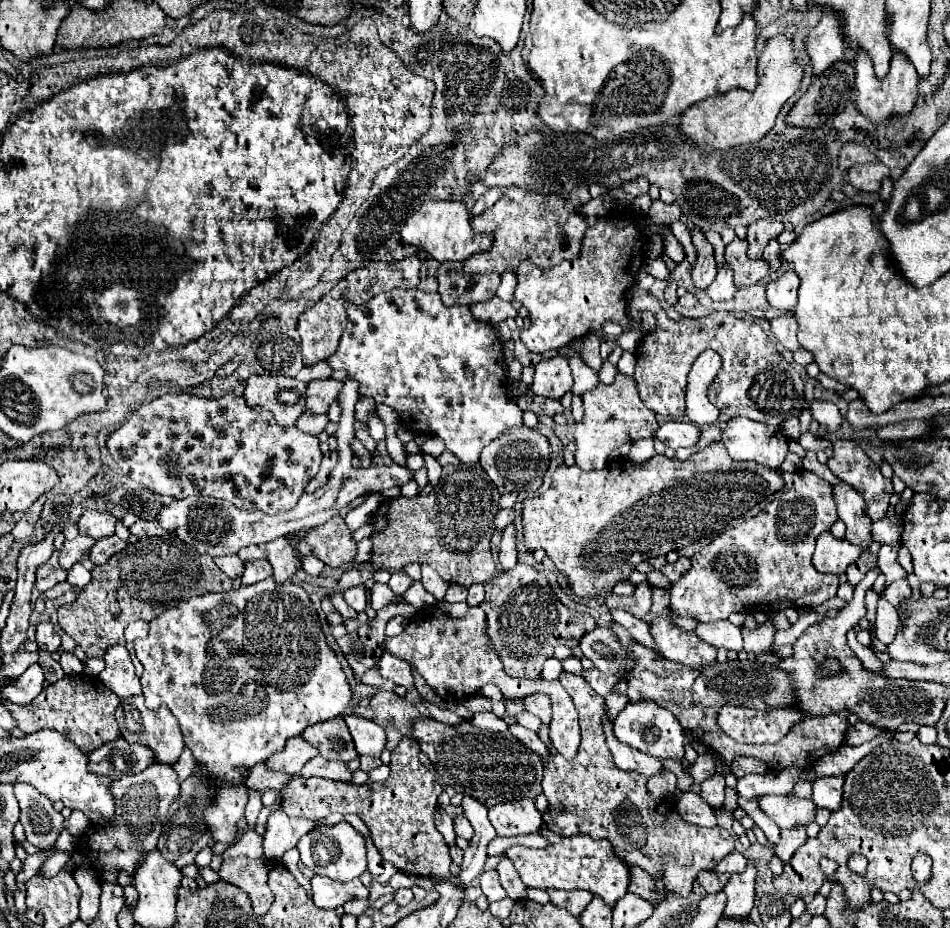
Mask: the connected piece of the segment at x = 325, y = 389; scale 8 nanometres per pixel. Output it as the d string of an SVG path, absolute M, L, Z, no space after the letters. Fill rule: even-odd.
M325 378L325 380L313 380L307 386L307 410L313 414L327 414L329 404L337 398L339 388L343 388L341 380Z

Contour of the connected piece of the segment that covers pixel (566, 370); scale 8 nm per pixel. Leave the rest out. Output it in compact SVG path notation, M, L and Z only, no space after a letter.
M563 356L541 360L535 366L535 376L533 376L533 386L531 386L535 394L559 400L567 390L571 390L571 386L573 386L571 368Z

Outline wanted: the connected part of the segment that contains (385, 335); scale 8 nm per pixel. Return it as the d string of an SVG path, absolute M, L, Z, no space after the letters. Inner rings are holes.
M389 290L373 296L367 304L347 304L347 328L339 350L327 358L335 370L347 370L359 380L359 394L373 396L399 412L403 424L413 432L435 434L445 440L445 448L463 464L479 462L481 450L505 430L523 424L523 410L509 398L505 378L503 344L495 328L475 320L469 306L445 308L437 292Z

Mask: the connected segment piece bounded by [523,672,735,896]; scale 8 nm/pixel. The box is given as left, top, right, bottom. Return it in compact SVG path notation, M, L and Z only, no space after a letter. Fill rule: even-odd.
M563 672L561 674L561 684L569 692L569 696L573 698L573 704L579 712L579 726L581 726L581 736L583 738L581 738L581 748L579 748L579 754L575 756L575 760L565 760L551 746L551 740L549 740L549 720L551 720L549 718L549 698L545 694L531 694L523 700L525 710L529 710L529 712L533 712L535 716L541 718L541 728L539 728L537 734L545 742L545 746L549 748L549 756L543 760L543 764L545 764L543 796L549 802L547 810L543 812L543 820L545 820L547 828L553 830L555 834L561 834L561 836L573 836L577 832L589 832L595 838L611 840L611 844L615 844L615 852L619 852L619 856L623 856L623 860L627 860L627 864L641 866L651 876L661 876L663 882L665 882L665 888L669 892L677 892L681 896L687 896L693 888L693 882L695 882L697 874L701 870L715 868L733 850L735 836L721 826L699 828L695 824L685 822L677 814L675 800L659 800L659 804L657 804L647 792L647 776L639 776L639 772L621 770L611 760L611 752L607 750L603 728L601 728L605 698L599 696L583 676L577 676L577 674Z

